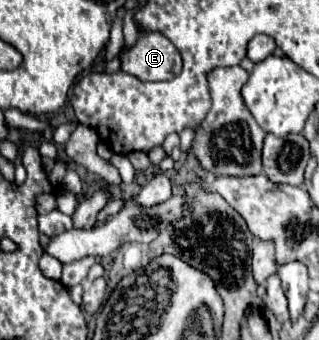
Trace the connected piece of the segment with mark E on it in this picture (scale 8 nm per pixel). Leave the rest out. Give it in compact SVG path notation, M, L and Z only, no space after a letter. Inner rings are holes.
M139 30L139 40L131 50L121 50L121 70L137 76L139 80L171 80L181 72L179 50L159 32Z

